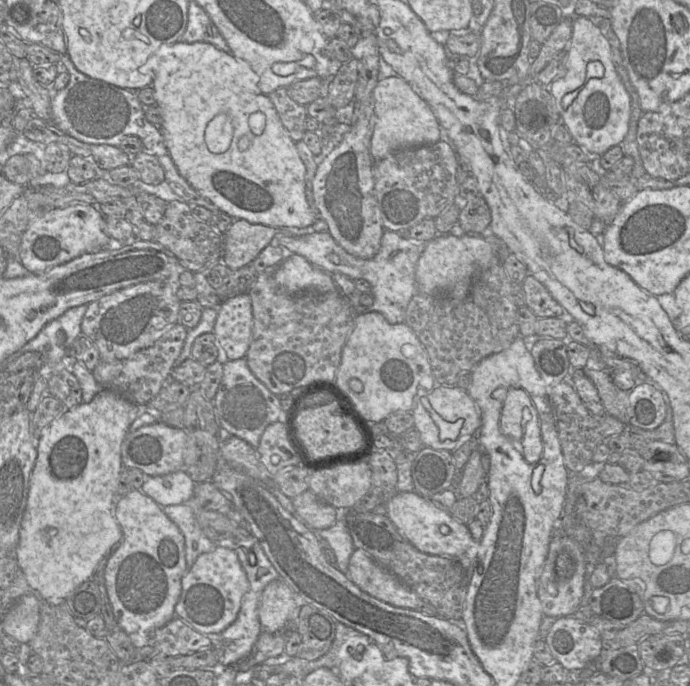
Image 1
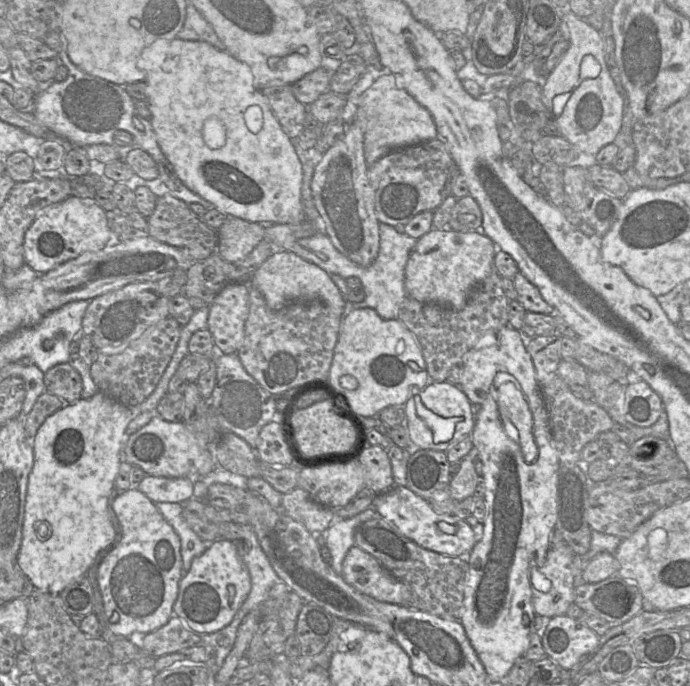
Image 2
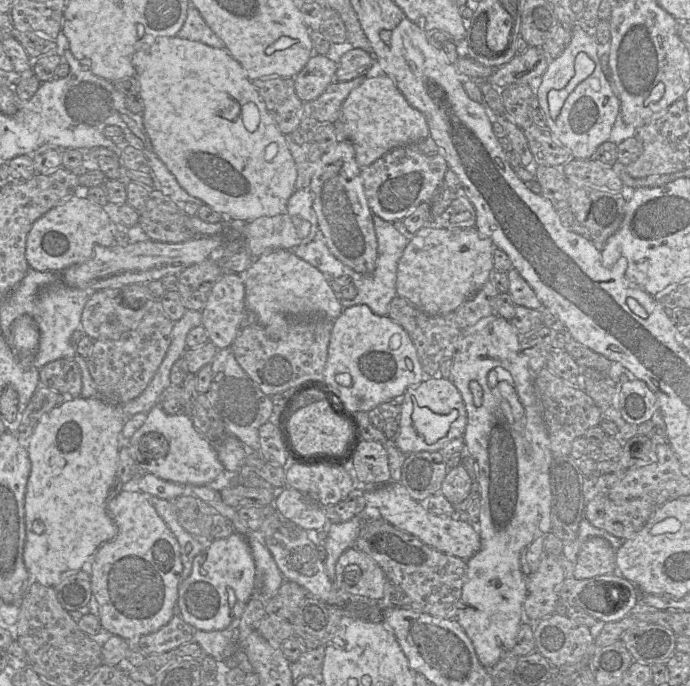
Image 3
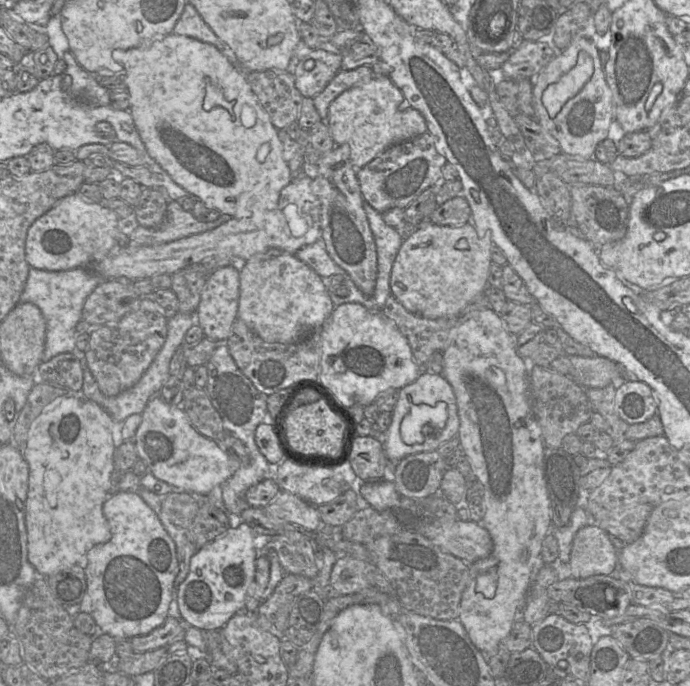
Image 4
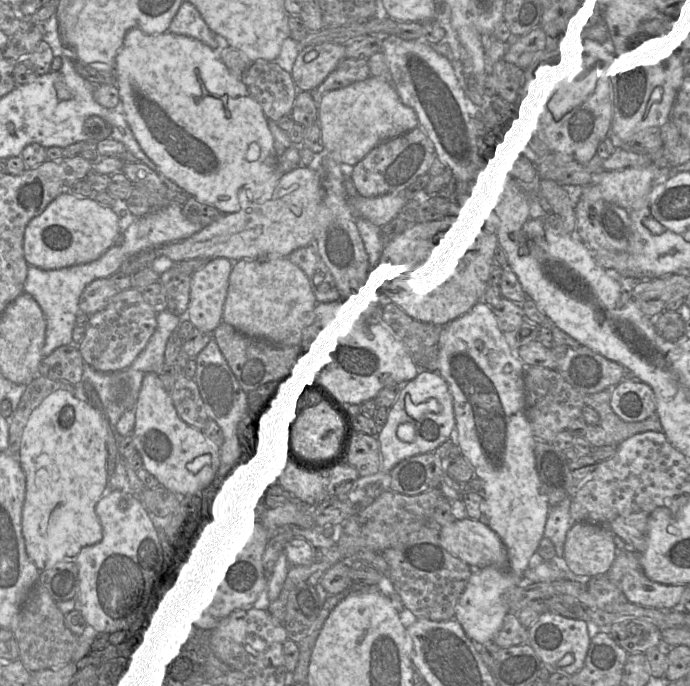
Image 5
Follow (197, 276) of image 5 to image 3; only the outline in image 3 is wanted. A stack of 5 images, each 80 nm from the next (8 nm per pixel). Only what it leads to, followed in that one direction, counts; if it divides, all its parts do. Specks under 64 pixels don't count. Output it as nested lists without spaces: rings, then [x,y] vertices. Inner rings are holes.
[[[226,272],[202,309],[202,326],[218,349],[231,348],[246,312],[243,276]]]

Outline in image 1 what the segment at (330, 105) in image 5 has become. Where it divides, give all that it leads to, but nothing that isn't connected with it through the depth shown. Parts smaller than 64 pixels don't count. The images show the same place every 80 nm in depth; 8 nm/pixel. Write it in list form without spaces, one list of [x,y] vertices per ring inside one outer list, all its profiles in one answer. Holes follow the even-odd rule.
[[[401,77],[380,80],[373,91],[374,128],[370,153],[377,161],[404,148],[434,144],[440,140],[440,124],[430,106]]]

